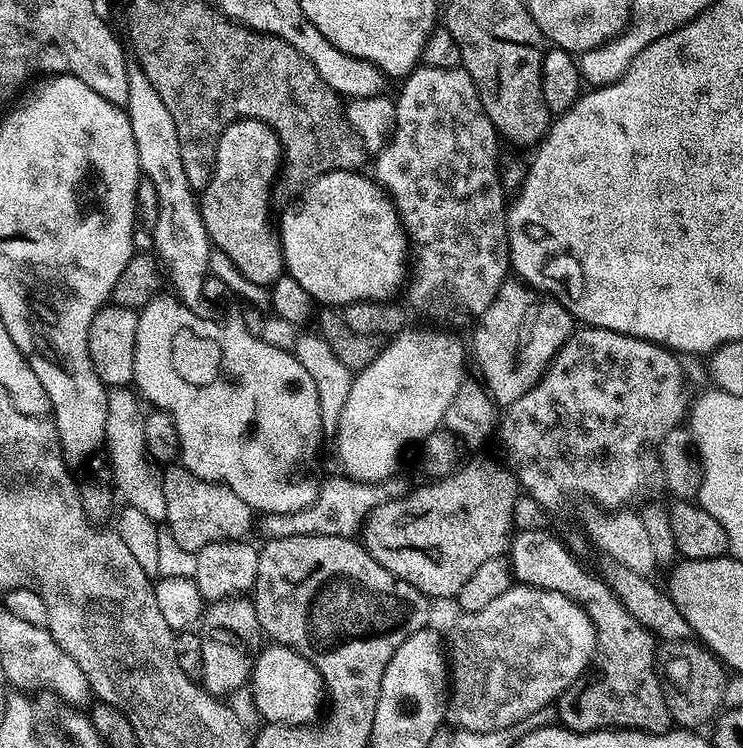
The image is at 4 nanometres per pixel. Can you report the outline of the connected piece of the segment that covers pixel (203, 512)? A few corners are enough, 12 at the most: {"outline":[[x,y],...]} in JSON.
{"outline":[[163,469],[166,527],[182,551],[242,540],[254,510],[224,484]]}

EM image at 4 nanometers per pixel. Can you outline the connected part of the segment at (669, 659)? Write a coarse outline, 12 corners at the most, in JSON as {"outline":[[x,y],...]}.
{"outline":[[661,643],[673,725],[700,730],[724,704],[726,668],[699,643]]}

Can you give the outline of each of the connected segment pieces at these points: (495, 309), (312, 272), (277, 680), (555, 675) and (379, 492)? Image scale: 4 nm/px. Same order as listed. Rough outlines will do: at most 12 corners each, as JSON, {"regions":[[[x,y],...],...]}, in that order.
{"regions":[[[509,278],[470,344],[497,405],[572,337],[553,296]],[[327,172],[278,216],[320,306],[391,301],[410,245],[375,179]],[[294,650],[257,655],[250,695],[272,726],[311,725],[319,670]],[[517,583],[452,628],[450,716],[514,727],[588,671],[596,627]],[[337,474],[304,508],[263,513],[265,541],[353,539],[403,482],[364,484]]]}

